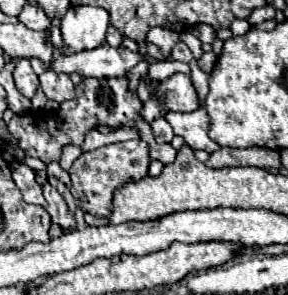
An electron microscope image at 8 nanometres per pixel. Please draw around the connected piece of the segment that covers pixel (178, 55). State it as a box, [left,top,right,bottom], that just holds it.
[171,41,193,63]

